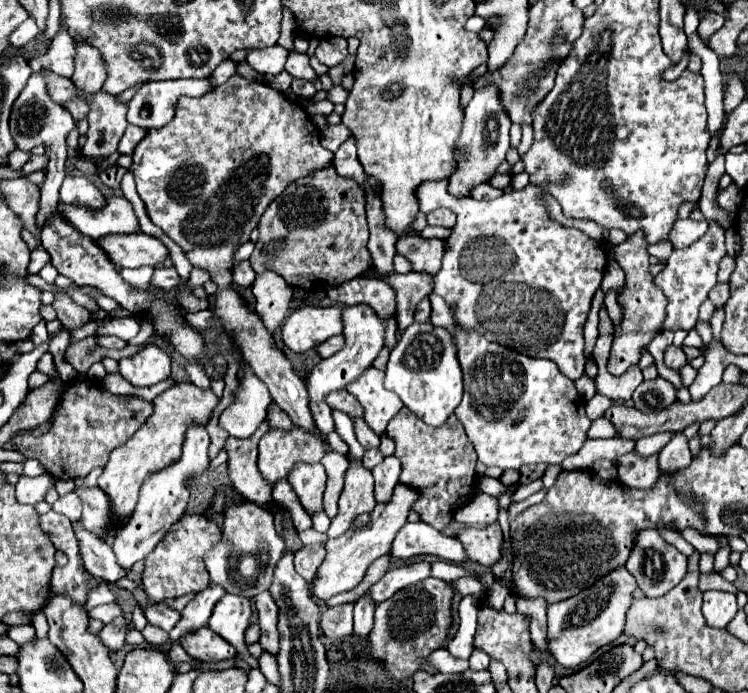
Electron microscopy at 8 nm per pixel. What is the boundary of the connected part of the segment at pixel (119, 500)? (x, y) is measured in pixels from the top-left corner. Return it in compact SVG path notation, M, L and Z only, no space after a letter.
M174 384L166 392L162 392L158 398L154 398L154 412L148 418L146 424L142 424L134 436L128 440L128 444L112 450L110 460L98 478L98 488L104 490L104 494L110 500L110 512L114 518L112 532L116 532L122 524L124 518L132 516L136 500L138 500L138 490L144 484L144 480L174 462L180 460L182 456L182 442L184 442L184 432L188 430L188 424L204 424L208 422L212 410L218 404L218 398L214 396L212 390L202 390L194 384Z

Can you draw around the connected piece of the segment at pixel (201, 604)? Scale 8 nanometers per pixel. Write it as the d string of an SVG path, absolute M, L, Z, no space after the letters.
M208 586L206 590L198 592L188 604L186 608L180 612L180 622L172 628L170 632L170 640L172 642L180 642L182 636L196 632L204 626L208 626L208 618L212 614L212 608L216 604L216 600L220 600L220 596L224 596L226 592L222 588L212 588Z

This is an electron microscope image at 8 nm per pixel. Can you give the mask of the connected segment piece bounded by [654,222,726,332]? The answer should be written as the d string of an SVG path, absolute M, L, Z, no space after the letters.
M708 222L710 228L708 232L696 240L692 246L674 250L672 256L668 258L666 268L654 278L654 282L662 288L662 292L668 298L668 308L666 308L666 320L664 320L664 330L692 330L696 320L698 320L698 308L700 304L708 298L708 292L712 286L718 282L718 264L726 256L726 246L724 246L724 228L718 222Z

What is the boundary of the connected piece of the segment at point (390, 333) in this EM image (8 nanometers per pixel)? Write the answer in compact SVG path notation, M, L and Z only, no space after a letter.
M394 318L392 320L386 320L386 348L394 348L396 342L398 342L398 332L396 332L396 322Z

